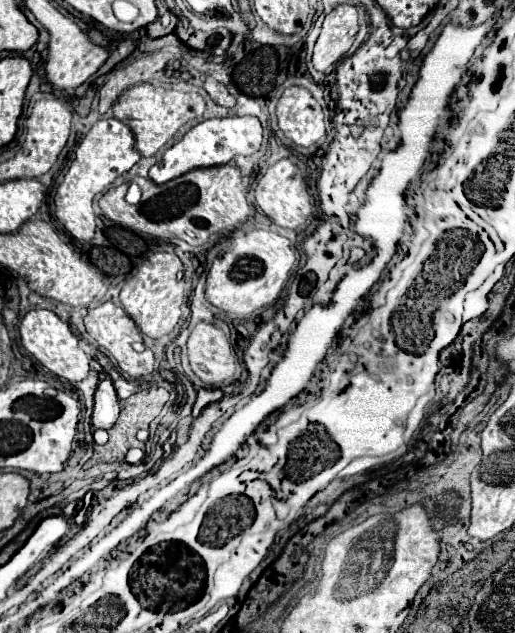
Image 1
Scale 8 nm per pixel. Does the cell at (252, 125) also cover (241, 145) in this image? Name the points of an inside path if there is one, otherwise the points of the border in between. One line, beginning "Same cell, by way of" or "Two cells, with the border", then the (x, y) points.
Same cell, by way of (239, 132)

